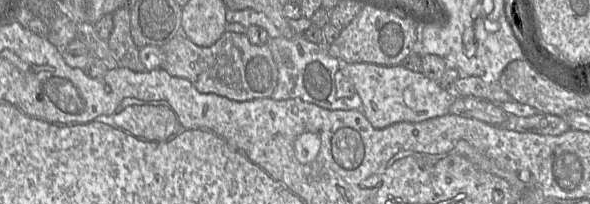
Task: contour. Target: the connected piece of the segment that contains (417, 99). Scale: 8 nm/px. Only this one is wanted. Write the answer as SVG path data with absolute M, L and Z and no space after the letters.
M342 63L340 71L348 77L360 96L363 114L375 129L383 129L394 123L417 123L449 113L449 107L457 96L452 91L442 89L439 84L427 78L422 72L413 72L400 65L381 66L371 63Z

